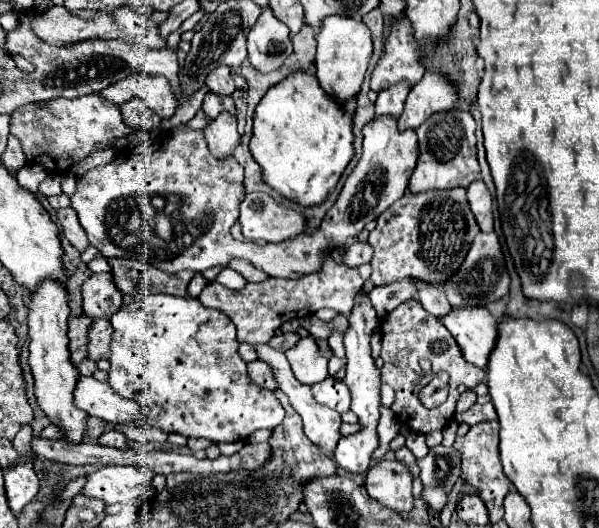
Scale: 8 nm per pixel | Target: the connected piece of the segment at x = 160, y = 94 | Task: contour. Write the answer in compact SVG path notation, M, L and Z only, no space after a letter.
M140 75L140 97L162 119L172 117L178 105L176 97L172 95L172 87L168 87L168 79L160 75Z

